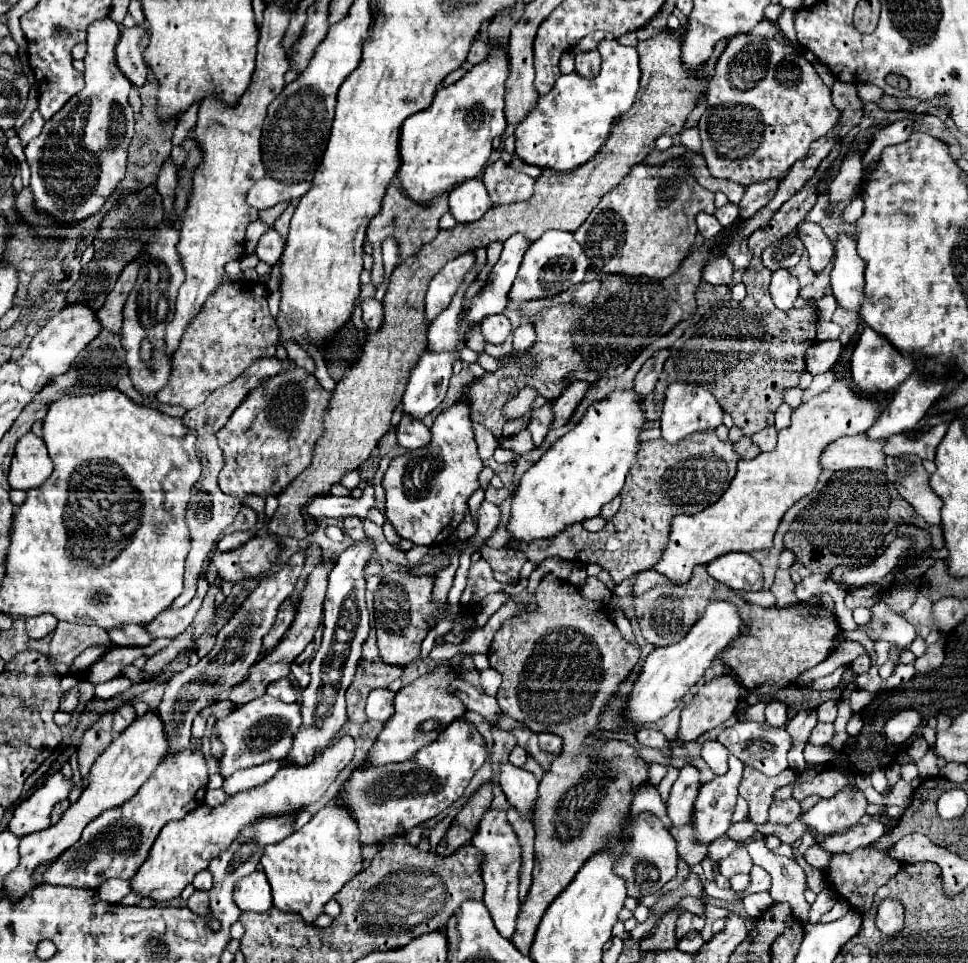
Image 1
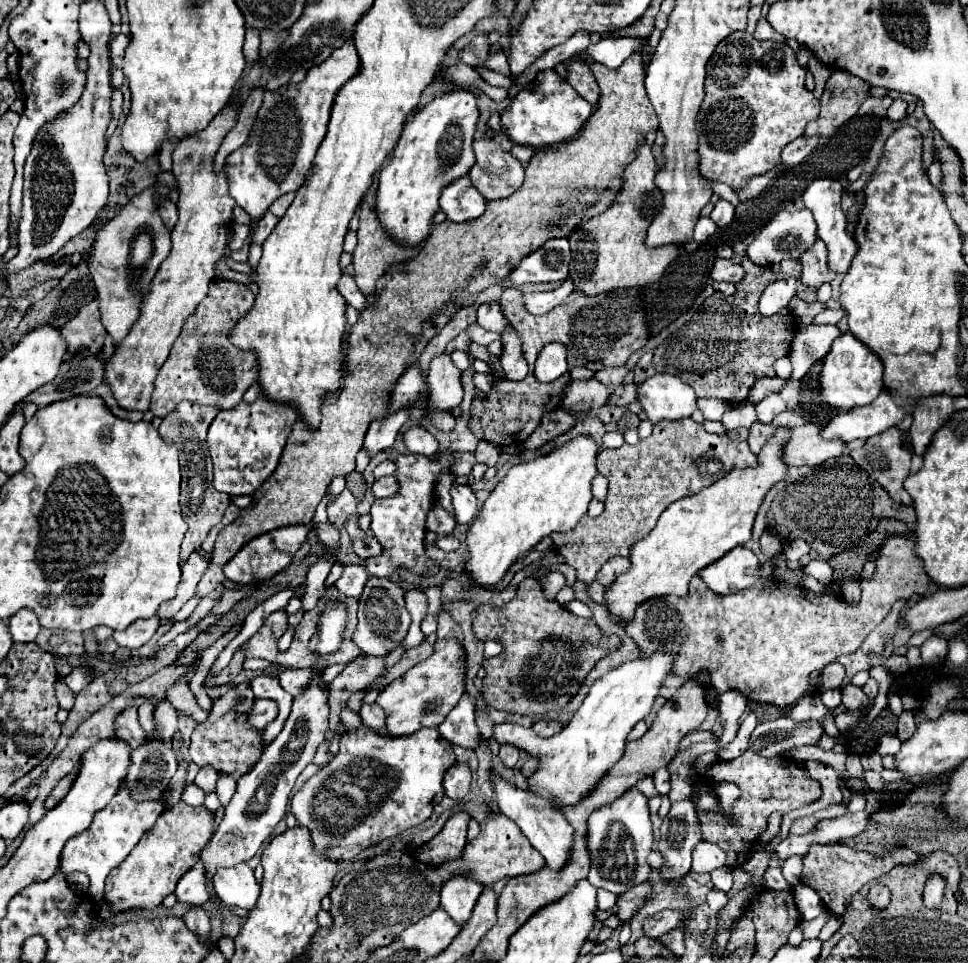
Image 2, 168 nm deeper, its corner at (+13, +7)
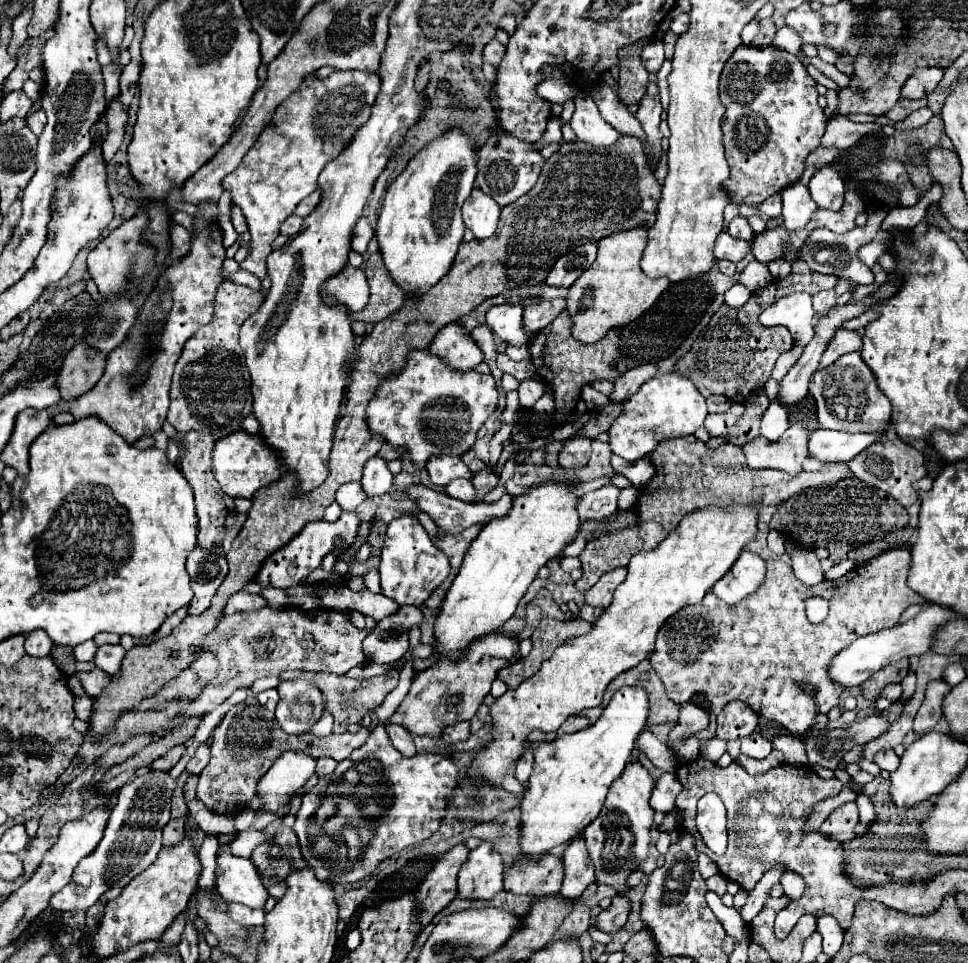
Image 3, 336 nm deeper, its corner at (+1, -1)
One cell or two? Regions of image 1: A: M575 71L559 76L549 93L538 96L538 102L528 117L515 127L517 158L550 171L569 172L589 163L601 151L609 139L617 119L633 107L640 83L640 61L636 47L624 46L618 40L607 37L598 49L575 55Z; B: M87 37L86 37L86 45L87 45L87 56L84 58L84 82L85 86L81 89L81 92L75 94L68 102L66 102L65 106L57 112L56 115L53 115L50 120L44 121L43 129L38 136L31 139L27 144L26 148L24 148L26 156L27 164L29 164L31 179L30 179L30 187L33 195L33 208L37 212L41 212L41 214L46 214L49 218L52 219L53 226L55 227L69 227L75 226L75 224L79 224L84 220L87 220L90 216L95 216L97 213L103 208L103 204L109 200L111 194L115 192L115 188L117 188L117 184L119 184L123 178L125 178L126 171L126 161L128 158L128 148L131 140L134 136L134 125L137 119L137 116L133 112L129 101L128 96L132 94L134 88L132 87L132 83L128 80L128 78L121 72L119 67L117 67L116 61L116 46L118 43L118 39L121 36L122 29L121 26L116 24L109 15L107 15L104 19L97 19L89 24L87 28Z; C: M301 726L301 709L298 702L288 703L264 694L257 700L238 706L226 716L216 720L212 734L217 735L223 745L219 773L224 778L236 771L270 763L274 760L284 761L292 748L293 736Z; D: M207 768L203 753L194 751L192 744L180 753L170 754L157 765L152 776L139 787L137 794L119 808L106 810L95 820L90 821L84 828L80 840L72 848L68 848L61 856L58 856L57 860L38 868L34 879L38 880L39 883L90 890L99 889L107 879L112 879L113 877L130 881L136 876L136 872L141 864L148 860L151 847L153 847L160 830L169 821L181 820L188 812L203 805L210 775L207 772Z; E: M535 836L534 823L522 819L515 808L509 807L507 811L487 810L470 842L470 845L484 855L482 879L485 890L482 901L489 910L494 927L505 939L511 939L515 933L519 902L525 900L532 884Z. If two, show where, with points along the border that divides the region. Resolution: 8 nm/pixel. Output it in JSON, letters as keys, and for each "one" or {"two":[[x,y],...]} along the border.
{"A":{"two":[[598,49],[600,60],[599,71],[596,75],[587,78],[575,71]]},"B":"one","C":"one","D":"one","E":{"two":[[506,811],[506,819],[515,832],[520,848],[517,887],[517,899],[519,901]]}}

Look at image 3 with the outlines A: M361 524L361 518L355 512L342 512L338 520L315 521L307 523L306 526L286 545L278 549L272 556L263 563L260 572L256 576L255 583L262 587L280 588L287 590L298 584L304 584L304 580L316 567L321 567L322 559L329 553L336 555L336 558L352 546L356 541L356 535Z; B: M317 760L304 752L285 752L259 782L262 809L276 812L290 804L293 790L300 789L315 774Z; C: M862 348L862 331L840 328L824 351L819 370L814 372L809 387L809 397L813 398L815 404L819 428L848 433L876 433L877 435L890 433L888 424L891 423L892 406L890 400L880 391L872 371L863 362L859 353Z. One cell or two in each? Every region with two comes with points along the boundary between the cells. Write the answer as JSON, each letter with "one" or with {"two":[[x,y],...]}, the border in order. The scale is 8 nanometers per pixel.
{"A":"one","B":"one","C":{"two":[[858,352],[856,350],[846,352],[827,366],[819,369]]}}

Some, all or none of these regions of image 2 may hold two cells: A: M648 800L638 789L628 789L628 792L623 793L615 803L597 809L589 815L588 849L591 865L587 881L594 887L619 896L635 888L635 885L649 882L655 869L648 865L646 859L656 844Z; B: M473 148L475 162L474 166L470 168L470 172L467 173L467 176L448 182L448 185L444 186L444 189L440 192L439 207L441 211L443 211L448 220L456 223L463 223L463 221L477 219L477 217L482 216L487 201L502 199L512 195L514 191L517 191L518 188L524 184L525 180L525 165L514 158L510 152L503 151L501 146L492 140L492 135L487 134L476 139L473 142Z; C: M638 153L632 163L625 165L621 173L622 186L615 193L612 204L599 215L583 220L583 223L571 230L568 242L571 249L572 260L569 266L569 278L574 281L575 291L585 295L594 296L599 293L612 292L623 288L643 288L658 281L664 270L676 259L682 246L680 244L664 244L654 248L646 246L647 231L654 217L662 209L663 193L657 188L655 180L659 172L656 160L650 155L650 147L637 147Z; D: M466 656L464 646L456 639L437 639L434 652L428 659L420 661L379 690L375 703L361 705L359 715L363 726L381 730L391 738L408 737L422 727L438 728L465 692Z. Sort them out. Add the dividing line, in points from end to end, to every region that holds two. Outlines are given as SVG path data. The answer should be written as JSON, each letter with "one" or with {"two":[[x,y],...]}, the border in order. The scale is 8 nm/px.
{"A":"one","B":{"two":[[467,175],[471,184],[486,201]]},"C":"one","D":{"two":[[376,701],[384,712],[383,732]]}}

